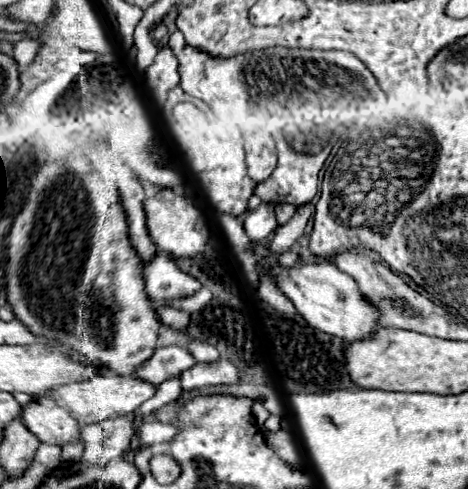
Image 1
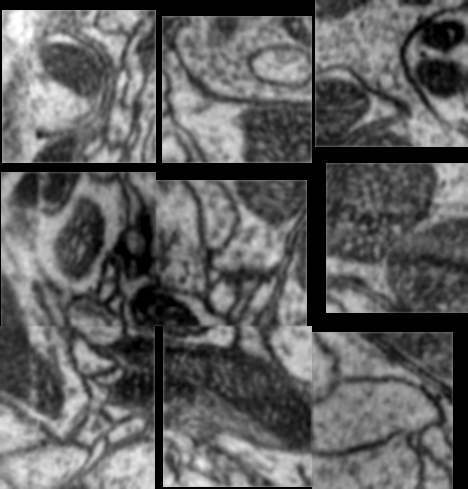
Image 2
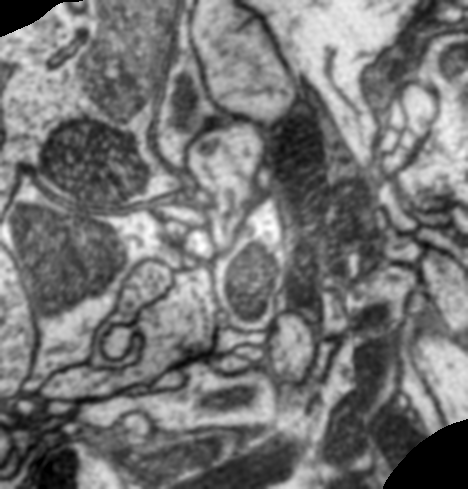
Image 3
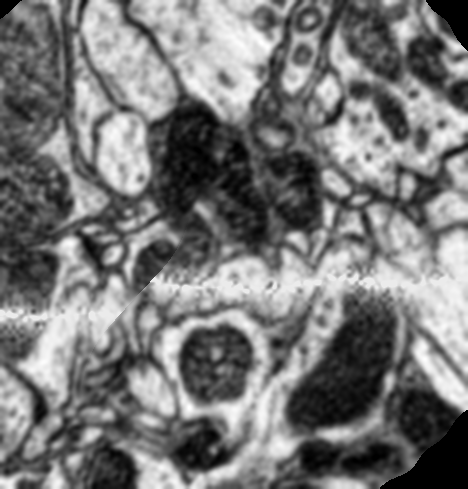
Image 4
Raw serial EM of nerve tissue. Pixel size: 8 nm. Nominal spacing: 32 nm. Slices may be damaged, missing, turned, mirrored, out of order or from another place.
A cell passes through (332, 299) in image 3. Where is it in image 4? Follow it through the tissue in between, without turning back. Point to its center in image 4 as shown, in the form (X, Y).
(239, 343)

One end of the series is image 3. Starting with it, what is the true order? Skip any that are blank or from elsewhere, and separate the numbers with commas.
3, 1, 2, 4

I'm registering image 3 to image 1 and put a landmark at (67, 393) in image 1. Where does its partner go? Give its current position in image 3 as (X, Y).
(455, 320)

